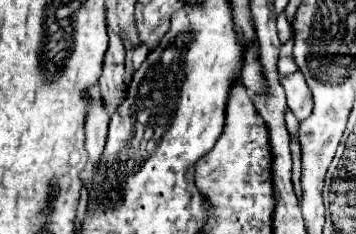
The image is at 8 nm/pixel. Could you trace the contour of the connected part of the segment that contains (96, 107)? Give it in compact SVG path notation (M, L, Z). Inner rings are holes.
M95 100L89 106L89 116L85 122L85 150L89 154L89 166L95 168L95 164L101 160L105 142L107 142L107 126L109 126L109 112L105 106Z

